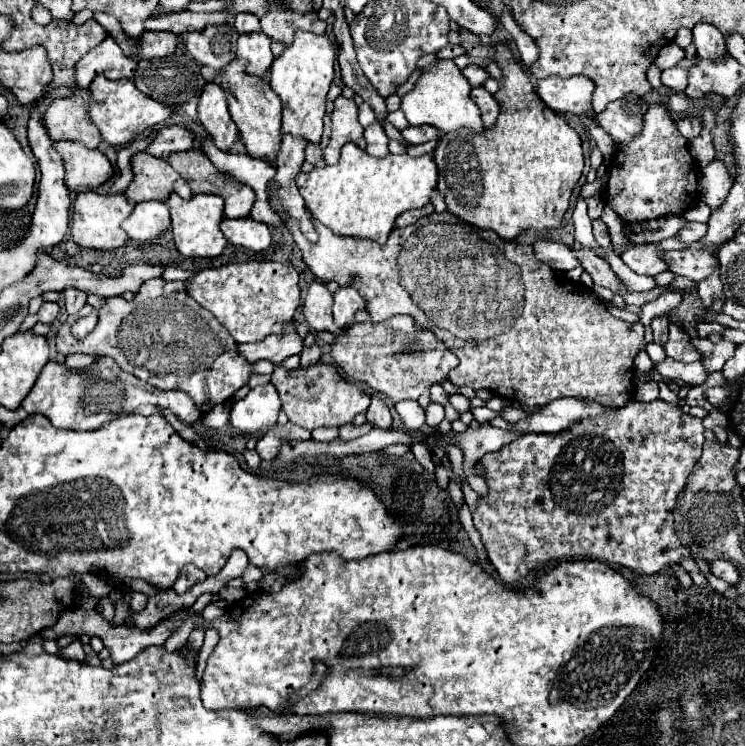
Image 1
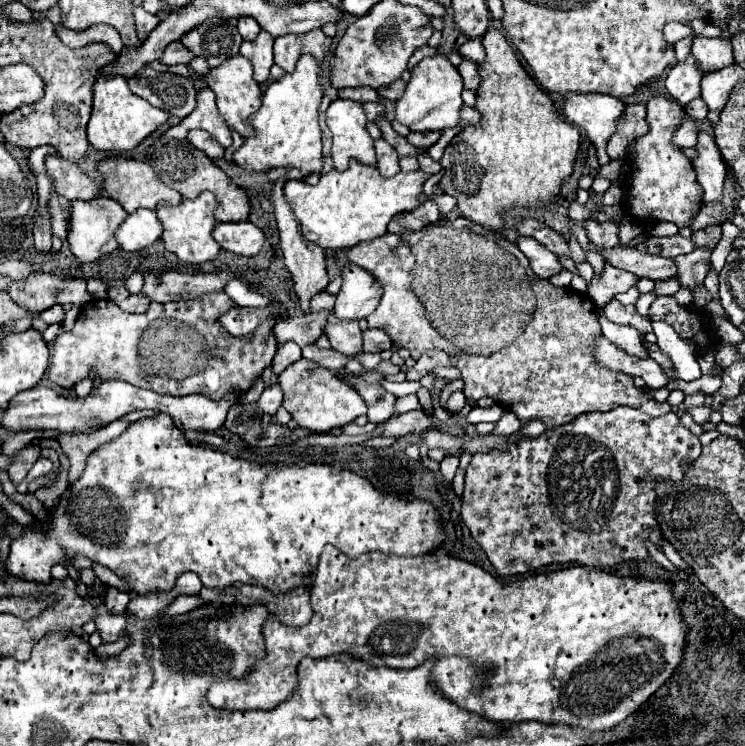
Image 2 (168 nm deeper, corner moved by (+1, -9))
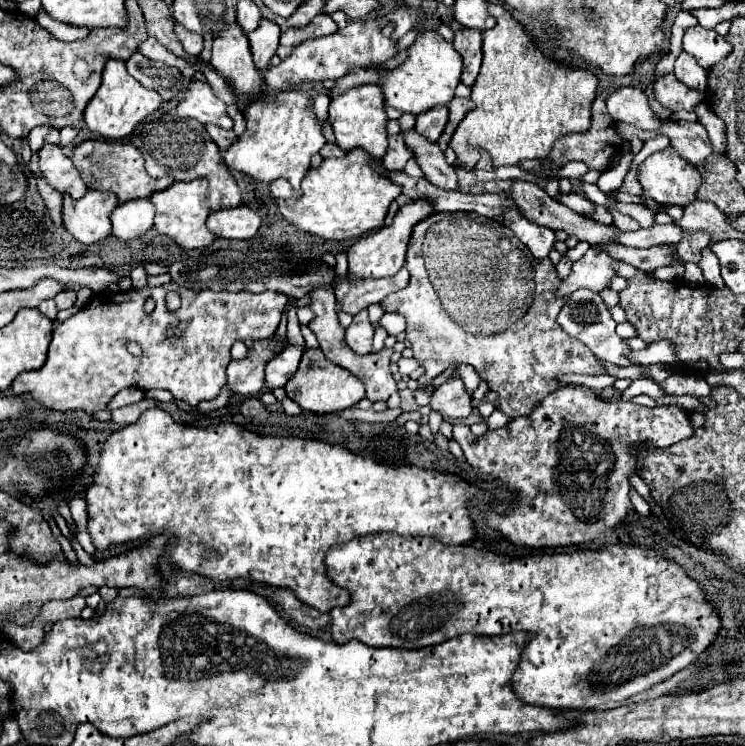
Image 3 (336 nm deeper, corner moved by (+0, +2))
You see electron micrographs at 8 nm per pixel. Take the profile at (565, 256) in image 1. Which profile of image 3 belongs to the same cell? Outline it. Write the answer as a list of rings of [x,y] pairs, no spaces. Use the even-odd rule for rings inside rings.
[[[505,209],[501,215],[503,223],[515,233],[515,237],[527,245],[527,249],[531,251],[531,255],[535,259],[545,259],[549,255],[549,251],[553,249],[553,241],[555,241],[555,233],[547,227],[541,227],[533,221],[527,221],[525,217],[517,215],[511,219],[511,211]]]

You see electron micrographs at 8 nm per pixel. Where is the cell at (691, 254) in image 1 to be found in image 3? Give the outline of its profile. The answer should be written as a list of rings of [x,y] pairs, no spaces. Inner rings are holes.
[[[513,181],[511,185],[511,199],[515,201],[519,213],[533,221],[533,223],[539,223],[539,225],[545,225],[549,229],[563,229],[567,235],[575,235],[579,237],[579,241],[587,241],[589,245],[603,245],[603,243],[613,243],[615,241],[615,229],[613,227],[605,227],[601,223],[595,223],[593,219],[585,219],[583,215],[571,211],[569,207],[561,205],[559,201],[551,199],[537,183],[531,183],[531,181]]]

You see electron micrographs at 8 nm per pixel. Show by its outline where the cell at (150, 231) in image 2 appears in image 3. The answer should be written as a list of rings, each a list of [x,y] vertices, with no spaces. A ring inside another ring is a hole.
[[[133,199],[127,203],[119,203],[109,217],[113,225],[113,235],[123,241],[137,239],[153,227],[153,215],[155,209],[147,199]]]

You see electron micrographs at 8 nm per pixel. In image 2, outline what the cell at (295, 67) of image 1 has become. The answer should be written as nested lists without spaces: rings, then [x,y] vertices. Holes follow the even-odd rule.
[[[302,54],[292,74],[284,74],[266,88],[260,110],[252,114],[252,126],[258,134],[244,140],[242,148],[234,152],[234,164],[256,172],[266,172],[270,168],[300,168],[304,176],[320,172],[322,138],[318,126],[318,106],[322,96],[322,66],[314,56]]]

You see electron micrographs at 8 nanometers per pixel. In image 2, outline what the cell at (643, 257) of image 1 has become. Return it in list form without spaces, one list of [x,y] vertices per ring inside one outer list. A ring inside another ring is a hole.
[[[604,264],[602,278],[592,278],[592,282],[588,284],[588,294],[598,306],[606,306],[618,292],[626,292],[638,280],[640,276],[632,272],[624,272],[620,268]]]

